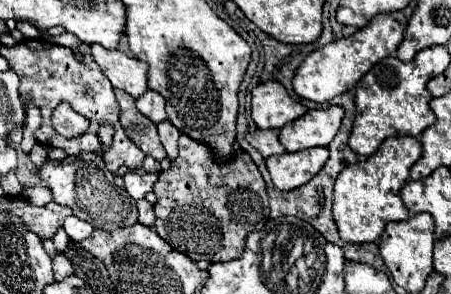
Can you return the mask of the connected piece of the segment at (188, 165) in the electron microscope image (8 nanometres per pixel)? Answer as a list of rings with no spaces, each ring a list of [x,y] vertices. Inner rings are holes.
[[[181,135],[179,157],[167,171],[159,173],[153,193],[157,195],[157,235],[193,261],[207,259],[217,263],[239,259],[247,235],[259,231],[269,219],[265,181],[251,157],[239,151],[229,163],[217,163],[209,147],[187,135]]]

